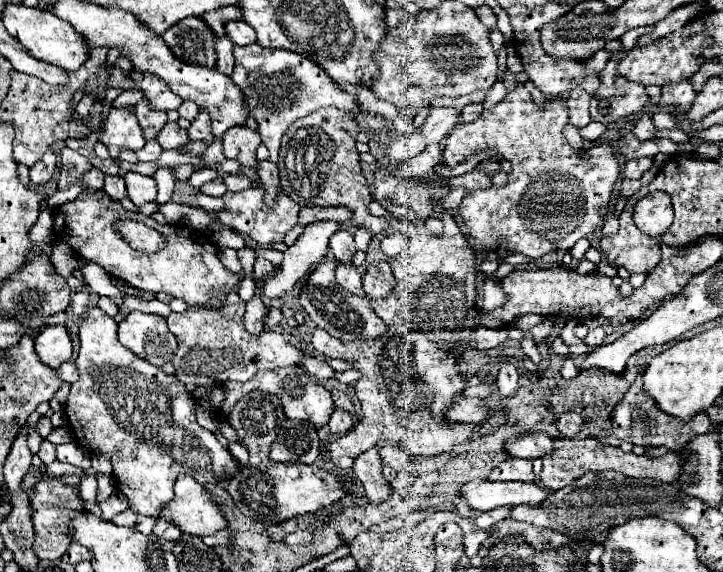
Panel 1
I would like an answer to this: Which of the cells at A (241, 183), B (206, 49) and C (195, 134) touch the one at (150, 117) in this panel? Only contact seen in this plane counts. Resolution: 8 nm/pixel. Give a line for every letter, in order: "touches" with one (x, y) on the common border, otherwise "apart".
A: apart
B: apart
C: apart

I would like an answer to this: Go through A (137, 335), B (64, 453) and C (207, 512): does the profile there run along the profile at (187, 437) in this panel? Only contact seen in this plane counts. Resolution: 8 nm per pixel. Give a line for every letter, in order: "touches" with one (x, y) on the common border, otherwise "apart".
A: touches (134, 352)
B: touches (81, 446)
C: touches (173, 489)

